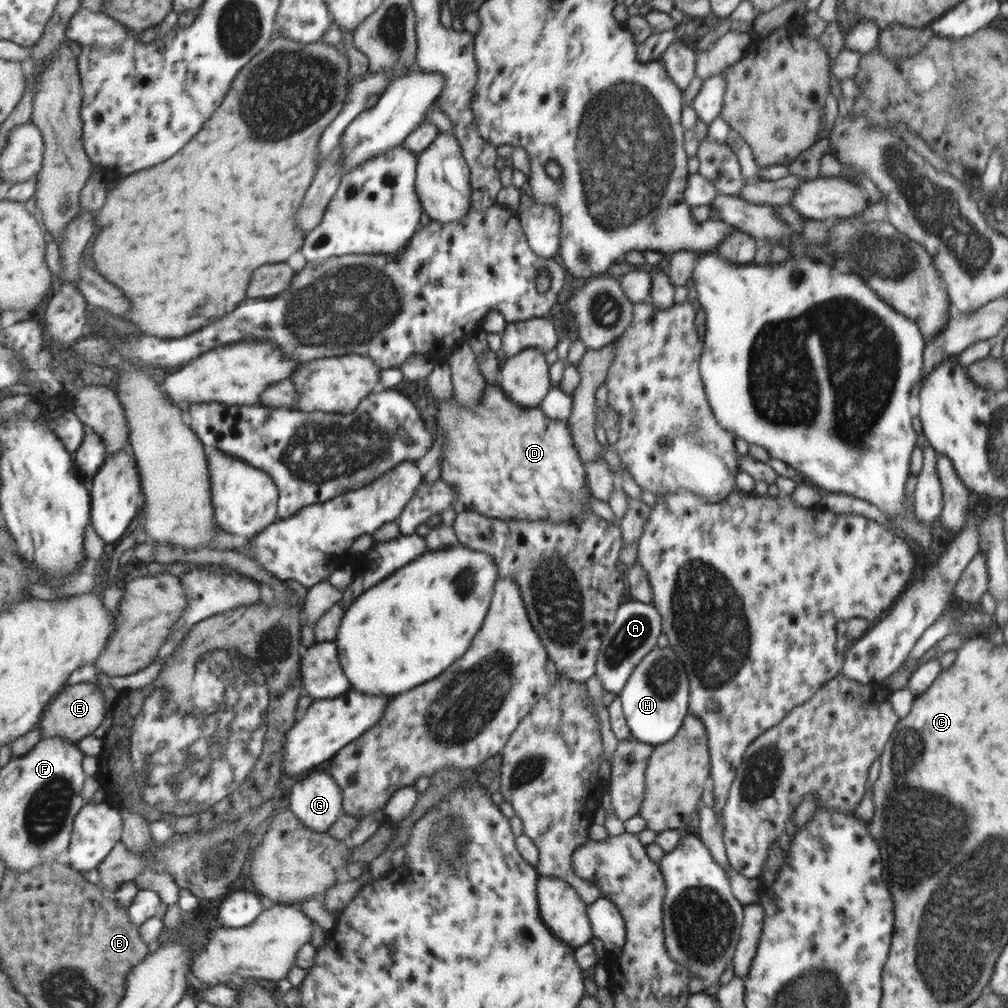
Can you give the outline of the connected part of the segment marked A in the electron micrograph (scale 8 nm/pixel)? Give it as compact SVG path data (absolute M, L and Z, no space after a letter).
M632 600L619 606L618 615L607 629L606 636L603 636L597 655L597 670L593 676L599 678L601 688L617 696L637 663L656 647L657 636L660 633L660 617L652 604Z

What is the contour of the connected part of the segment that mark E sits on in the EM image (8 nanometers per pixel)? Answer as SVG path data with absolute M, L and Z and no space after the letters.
M76 683L67 685L56 698L50 702L49 708L42 716L38 727L42 731L42 740L47 738L67 738L69 742L77 744L79 740L94 735L102 726L110 707L105 705L105 695L100 686L94 683Z

